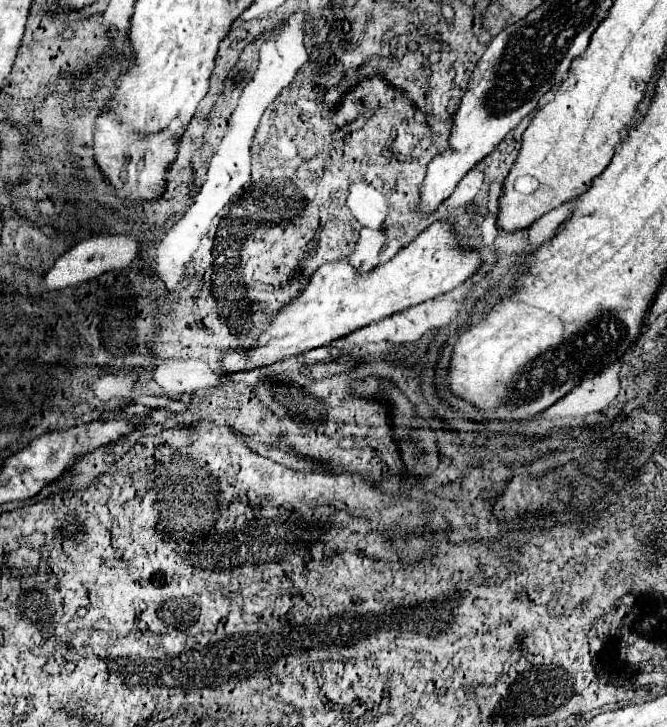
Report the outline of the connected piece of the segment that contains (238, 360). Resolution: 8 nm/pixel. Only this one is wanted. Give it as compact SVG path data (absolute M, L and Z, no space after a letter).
M437 220L427 230L423 230L409 246L399 250L389 262L379 264L367 272L355 268L349 260L337 260L323 264L301 296L293 298L285 308L281 308L271 326L259 336L253 350L247 356L227 354L221 358L223 370L239 372L269 366L273 362L297 356L311 348L331 344L363 326L369 326L387 314L417 306L421 302L433 300L469 280L483 260L477 250L465 250L459 246L459 236L451 222Z

